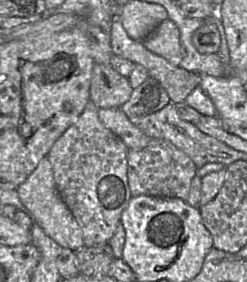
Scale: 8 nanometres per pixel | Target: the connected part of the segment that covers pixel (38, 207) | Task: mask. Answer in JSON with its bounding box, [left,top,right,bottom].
[16,158,84,251]

